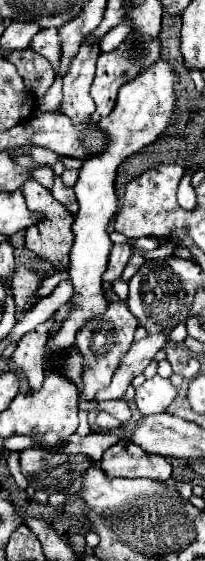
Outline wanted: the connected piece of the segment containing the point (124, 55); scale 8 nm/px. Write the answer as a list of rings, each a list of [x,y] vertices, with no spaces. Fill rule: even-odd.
[[[137,38],[133,44],[121,44],[117,50],[105,54],[101,52],[99,54],[99,60],[97,60],[97,74],[95,74],[95,80],[91,84],[91,96],[95,100],[95,114],[91,116],[91,120],[99,122],[101,118],[105,118],[113,106],[115,106],[115,98],[117,98],[117,90],[121,84],[125,84],[127,80],[131,80],[143,66],[149,66],[153,64],[155,60],[159,60],[159,50],[161,50],[161,44],[159,44],[159,38]]]

